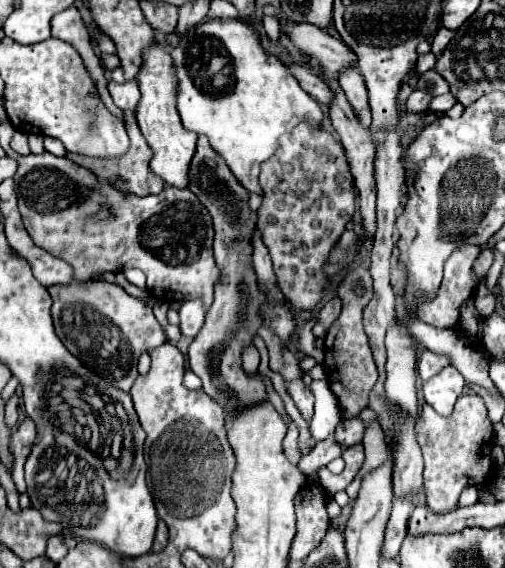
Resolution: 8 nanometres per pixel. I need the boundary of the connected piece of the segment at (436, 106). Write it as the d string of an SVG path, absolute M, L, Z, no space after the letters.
M446 93L437 97L433 97L430 103L430 110L434 113L445 113L447 110L452 108L457 100L455 97L450 93Z

